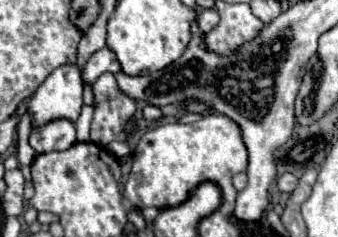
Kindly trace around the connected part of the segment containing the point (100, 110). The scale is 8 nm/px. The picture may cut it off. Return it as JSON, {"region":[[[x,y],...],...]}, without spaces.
{"region":[[[102,74],[92,86],[96,110],[90,140],[98,146],[108,146],[112,140],[126,140],[126,122],[136,112],[136,100],[120,94],[116,86],[114,74]]]}

